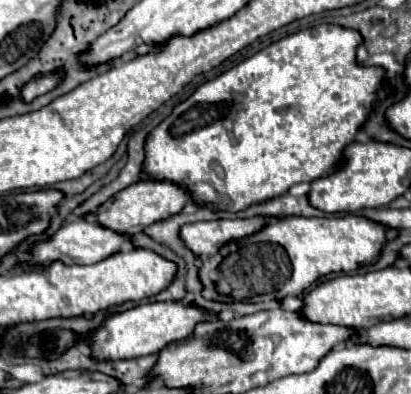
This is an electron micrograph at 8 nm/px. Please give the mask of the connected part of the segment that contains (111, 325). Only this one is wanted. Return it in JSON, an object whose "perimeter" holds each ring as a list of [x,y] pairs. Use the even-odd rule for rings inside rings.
{"perimeter":[[[151,302],[139,304],[127,312],[113,314],[107,322],[91,336],[91,354],[99,360],[121,360],[139,358],[161,352],[167,344],[185,340],[195,330],[195,324],[205,320],[205,308],[181,302]]]}

